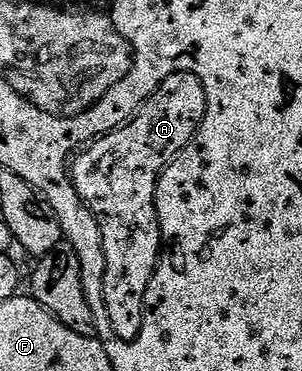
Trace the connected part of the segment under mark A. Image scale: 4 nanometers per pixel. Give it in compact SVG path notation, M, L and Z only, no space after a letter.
M178 71L140 104L127 123L92 140L72 160L72 183L99 225L100 279L107 323L111 332L126 343L135 340L143 328L145 293L162 254L155 203L159 174L191 142L206 111L204 83L192 71Z

